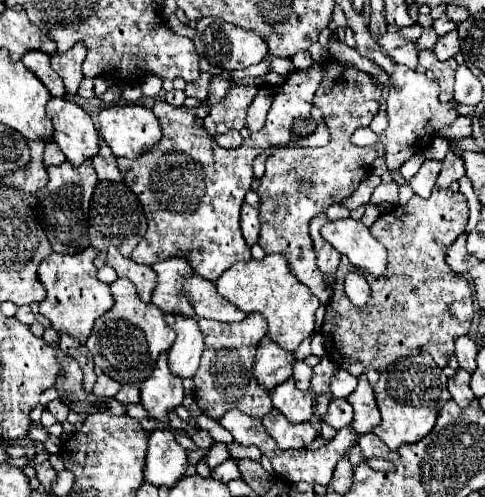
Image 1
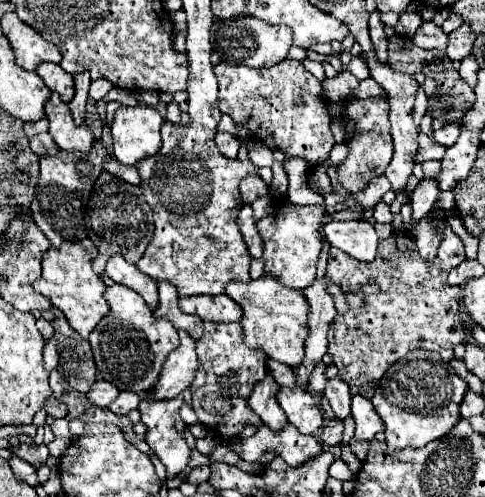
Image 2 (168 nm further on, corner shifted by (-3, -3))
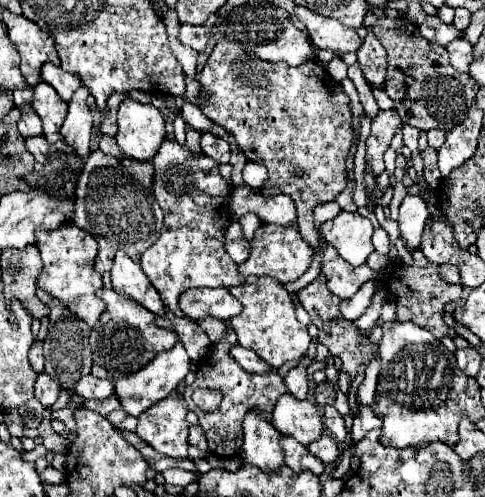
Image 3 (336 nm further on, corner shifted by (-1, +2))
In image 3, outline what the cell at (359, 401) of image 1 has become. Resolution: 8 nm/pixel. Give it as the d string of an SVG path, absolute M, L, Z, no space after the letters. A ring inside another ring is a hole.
M362 406L360 414L353 418L351 429L352 439L355 443L359 442L372 429L381 428L382 420L378 416L374 416L370 406Z

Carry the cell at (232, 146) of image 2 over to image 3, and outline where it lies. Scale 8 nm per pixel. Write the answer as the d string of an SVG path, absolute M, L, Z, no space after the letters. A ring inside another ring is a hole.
M210 132L202 134L202 152L212 158L214 162L228 162L230 160L230 146L224 138L218 138Z

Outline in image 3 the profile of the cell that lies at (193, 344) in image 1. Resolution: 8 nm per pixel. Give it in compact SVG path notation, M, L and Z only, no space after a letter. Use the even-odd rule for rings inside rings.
M176 344L170 352L160 352L158 356L154 356L154 360L150 360L150 364L146 364L142 370L138 370L130 376L114 378L112 380L114 394L118 396L120 406L124 408L126 414L140 416L150 406L164 400L172 390L176 390L176 386L184 380L184 376L188 372L190 372L190 358L186 356L186 350L182 350L182 344Z

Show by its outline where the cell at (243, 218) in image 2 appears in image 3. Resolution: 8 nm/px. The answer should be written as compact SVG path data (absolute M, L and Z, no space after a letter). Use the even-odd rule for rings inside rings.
M232 222L226 230L226 236L224 236L224 248L226 252L230 254L230 258L236 262L236 264L242 264L248 260L250 256L250 242L244 240L242 236L242 228L238 222Z

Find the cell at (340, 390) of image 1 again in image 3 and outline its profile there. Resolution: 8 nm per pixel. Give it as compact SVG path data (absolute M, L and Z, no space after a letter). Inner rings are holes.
M326 406L324 408L324 426L332 432L334 438L338 438L340 442L346 440L346 426L344 426L344 418L338 414L338 410L334 406Z

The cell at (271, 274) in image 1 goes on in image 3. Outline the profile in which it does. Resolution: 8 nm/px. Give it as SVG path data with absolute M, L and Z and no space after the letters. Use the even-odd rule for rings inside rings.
M262 276L256 284L242 284L230 288L230 292L240 300L242 312L228 320L232 330L238 336L238 344L242 348L254 350L272 370L278 370L288 360L296 360L306 354L310 346L310 334L306 326L296 320L294 302L290 294L278 284L274 278Z

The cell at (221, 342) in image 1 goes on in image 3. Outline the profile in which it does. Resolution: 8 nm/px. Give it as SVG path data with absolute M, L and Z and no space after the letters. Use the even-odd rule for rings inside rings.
M228 328L226 332L226 338L220 340L216 346L212 346L208 350L208 354L200 360L198 364L198 372L196 372L196 382L186 386L186 392L184 392L184 400L188 404L188 410L196 412L198 414L198 424L202 426L204 434L206 434L206 440L208 440L208 450L212 454L216 454L218 458L230 458L230 456L236 456L240 454L240 448L242 448L242 420L246 416L246 412L250 410L256 410L260 412L264 418L270 418L272 410L274 410L274 404L276 400L286 392L286 386L284 386L284 380L279 376L277 372L269 374L248 374L244 368L240 368L232 356L228 354L230 352L230 346L234 346L238 340L234 336L234 330ZM196 388L210 388L210 390L218 390L222 392L222 402L220 406L214 410L214 412L202 412L194 402L192 402L192 392Z

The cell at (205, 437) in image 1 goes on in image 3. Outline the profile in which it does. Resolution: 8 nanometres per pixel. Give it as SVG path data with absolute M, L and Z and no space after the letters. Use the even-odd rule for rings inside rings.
M196 424L196 426L190 426L190 444L192 446L196 446L196 448L200 448L200 450L206 450L208 446L206 446L206 438L204 438L204 432L202 432L202 428Z

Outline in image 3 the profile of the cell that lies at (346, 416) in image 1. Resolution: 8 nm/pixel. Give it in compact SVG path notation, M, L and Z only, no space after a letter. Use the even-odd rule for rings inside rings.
M322 434L322 438L316 440L314 444L310 444L308 450L310 450L310 454L314 454L316 458L320 458L326 466L336 464L336 462L338 462L338 456L340 456L338 442L336 442L330 434Z

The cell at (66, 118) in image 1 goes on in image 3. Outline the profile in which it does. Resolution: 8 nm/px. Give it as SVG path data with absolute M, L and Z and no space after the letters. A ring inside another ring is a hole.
M40 82L34 88L34 96L30 102L32 110L42 118L42 130L48 142L60 142L62 136L58 132L58 128L62 126L64 118L66 118L66 110L68 104L56 94L56 90L50 84Z

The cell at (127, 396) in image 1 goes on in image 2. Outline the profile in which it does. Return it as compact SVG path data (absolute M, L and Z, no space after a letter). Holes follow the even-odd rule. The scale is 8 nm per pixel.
M122 391L122 393L116 397L116 401L110 405L110 411L116 413L116 415L126 415L128 411L136 409L138 403L140 403L140 397L138 397L136 393L132 393L132 391Z

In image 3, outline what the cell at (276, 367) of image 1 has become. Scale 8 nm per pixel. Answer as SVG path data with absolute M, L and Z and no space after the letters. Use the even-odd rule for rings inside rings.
M250 412L244 420L244 446L240 458L246 464L270 474L284 466L280 438L282 436L268 420L262 420L262 416L254 416L254 412Z

